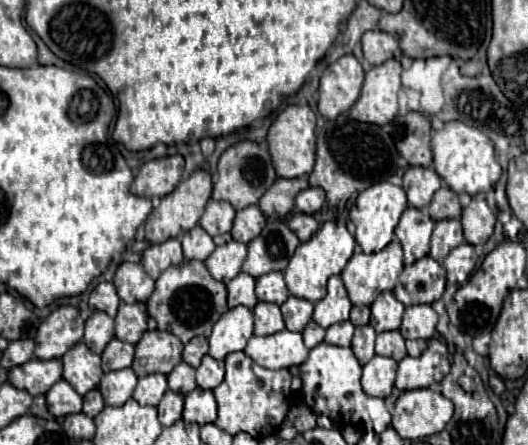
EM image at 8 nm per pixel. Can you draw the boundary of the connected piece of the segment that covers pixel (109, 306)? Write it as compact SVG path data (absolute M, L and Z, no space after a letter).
M101 281L91 291L91 297L89 297L89 307L93 311L105 311L109 317L115 317L119 303L121 303L121 299L115 291L115 285L109 283L109 281Z

